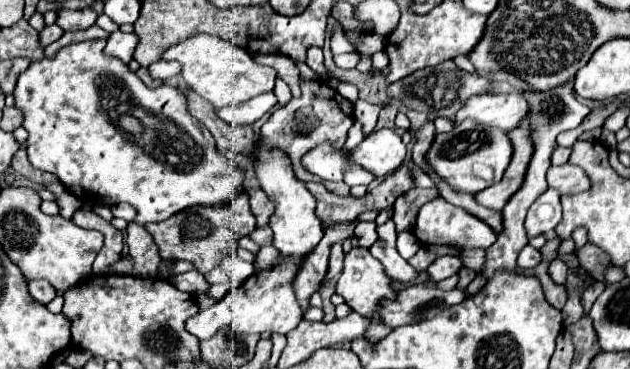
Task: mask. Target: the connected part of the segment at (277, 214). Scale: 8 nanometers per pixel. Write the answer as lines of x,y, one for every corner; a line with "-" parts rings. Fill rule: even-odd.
262,144
260,152
256,154
254,170
262,190
276,204
276,210
270,216
270,228
274,232
272,246
278,250
278,260
274,262
272,268
252,274
244,284
228,292
222,300
186,320
186,330
194,334
198,340
208,340
216,334
216,330
221,329
233,331
237,335
262,334
266,330
276,334
288,334
302,320
302,310
294,296
292,280
302,266
302,260
318,246
318,242
324,236
322,222
314,214
316,200
306,190
304,182
300,182
294,176
288,156
278,148
270,150
268,146

